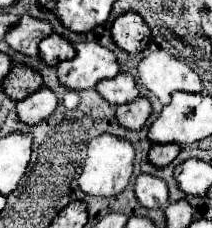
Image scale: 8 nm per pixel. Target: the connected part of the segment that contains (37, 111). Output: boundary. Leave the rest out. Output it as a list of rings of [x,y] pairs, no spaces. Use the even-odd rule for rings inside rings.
[[[42,87],[34,95],[16,103],[16,115],[18,121],[26,125],[36,125],[44,121],[56,109],[56,105],[58,105],[58,97],[50,89]]]

